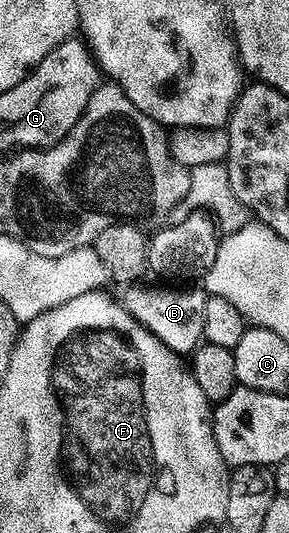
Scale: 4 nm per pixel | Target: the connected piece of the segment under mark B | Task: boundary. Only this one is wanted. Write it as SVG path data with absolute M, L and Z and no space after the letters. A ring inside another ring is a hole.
M134 282L124 289L123 303L132 316L151 330L172 352L192 354L203 340L203 314L210 295L201 286L165 286L156 288L146 282Z

